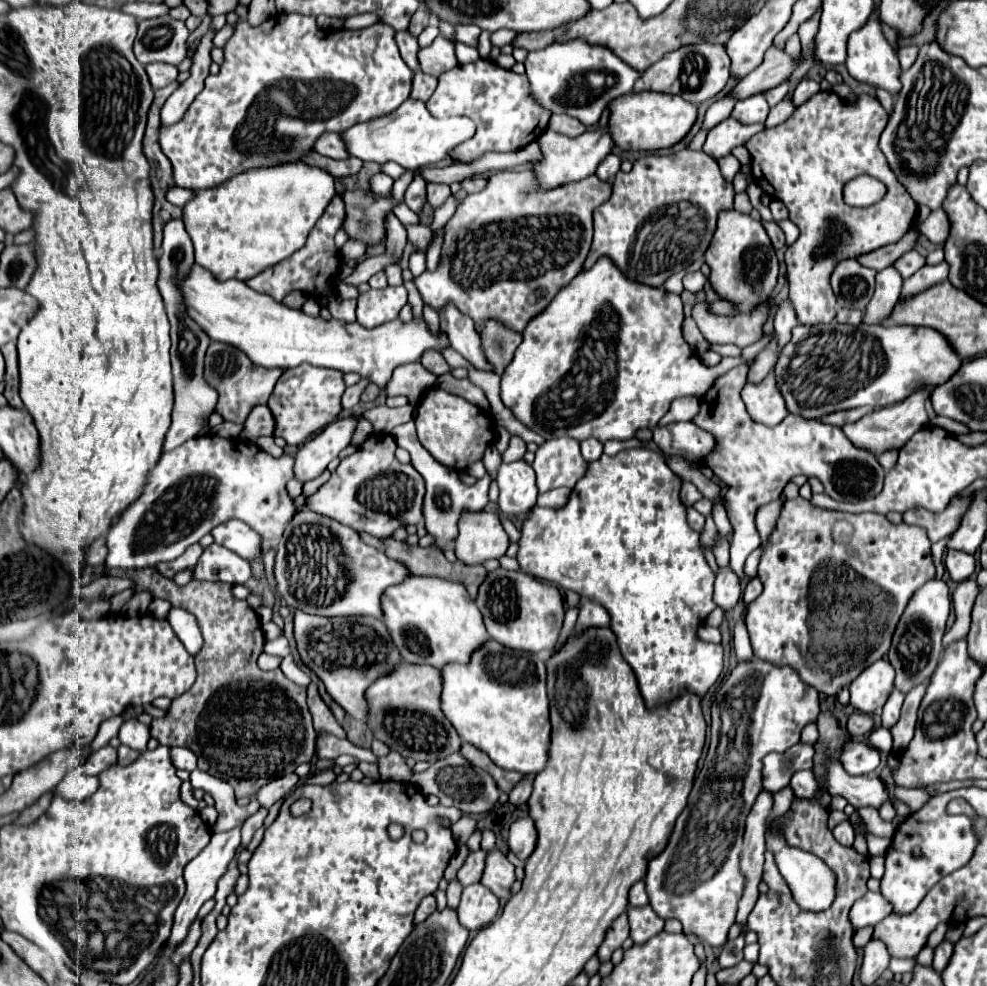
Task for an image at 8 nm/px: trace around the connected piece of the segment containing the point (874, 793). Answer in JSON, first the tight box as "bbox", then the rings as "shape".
{"bbox":[820,759,888,809],"shape":[[[830,759],[830,763],[826,763],[826,775],[822,775],[820,779],[822,783],[826,783],[830,795],[844,797],[854,809],[866,805],[878,809],[884,801],[888,801],[886,787],[876,773],[860,775],[860,777],[848,775],[836,759]]]}

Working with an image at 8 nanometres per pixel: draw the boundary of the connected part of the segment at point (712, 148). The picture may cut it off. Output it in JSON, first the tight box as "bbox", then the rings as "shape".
{"bbox":[704,117,762,159],"shape":[[[728,117],[726,121],[718,123],[716,127],[710,129],[706,143],[704,143],[704,153],[708,153],[712,159],[720,159],[730,155],[730,151],[750,139],[750,135],[762,131],[762,123],[754,125],[742,125],[734,117]]]}

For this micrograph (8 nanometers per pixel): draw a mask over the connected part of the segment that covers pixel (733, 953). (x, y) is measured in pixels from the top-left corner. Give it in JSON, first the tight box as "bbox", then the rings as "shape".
{"bbox":[718,929,746,969],"shape":[[[746,929],[740,933],[740,937],[738,937],[734,943],[722,947],[722,953],[720,953],[720,957],[718,957],[718,963],[720,963],[722,969],[734,967],[734,965],[738,965],[738,963],[744,959],[744,957],[742,957],[742,949],[744,949],[744,935],[746,935]]]}

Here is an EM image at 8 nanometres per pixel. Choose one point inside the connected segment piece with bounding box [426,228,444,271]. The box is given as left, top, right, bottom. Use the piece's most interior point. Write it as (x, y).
(433, 254)

